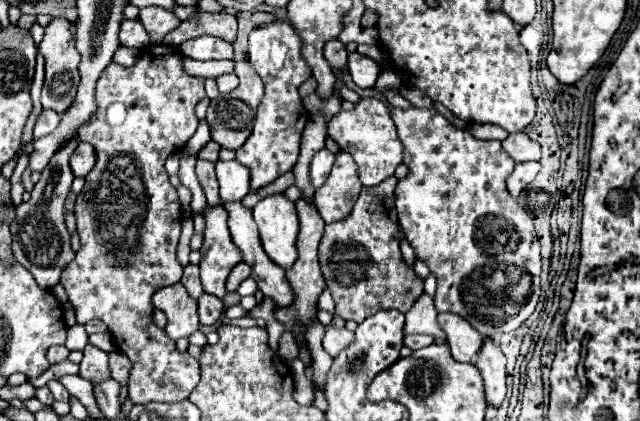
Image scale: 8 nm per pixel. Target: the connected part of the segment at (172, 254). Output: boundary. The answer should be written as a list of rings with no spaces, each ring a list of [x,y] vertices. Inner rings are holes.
[[[160,44],[160,46],[150,46],[150,48],[142,50],[138,62],[136,62],[134,66],[130,66],[130,68],[124,68],[124,66],[116,64],[116,62],[110,62],[110,64],[106,66],[106,70],[102,72],[102,76],[98,78],[98,84],[96,84],[96,104],[98,104],[98,108],[96,108],[96,112],[90,116],[90,120],[84,122],[84,124],[80,126],[80,130],[78,130],[80,142],[92,144],[94,150],[96,150],[98,160],[96,160],[96,166],[92,168],[92,172],[86,176],[86,186],[84,186],[84,190],[80,192],[80,196],[76,198],[76,206],[74,206],[74,214],[76,214],[76,220],[78,220],[78,236],[80,236],[80,244],[82,244],[82,246],[80,246],[80,250],[76,252],[76,258],[62,270],[60,284],[66,288],[68,302],[72,304],[74,314],[76,314],[76,322],[78,322],[78,324],[86,324],[86,322],[96,320],[96,318],[102,320],[102,322],[108,326],[108,330],[112,332],[116,344],[120,346],[118,350],[126,352],[128,358],[132,360],[132,372],[130,372],[130,382],[128,382],[128,396],[132,398],[134,404],[148,404],[148,402],[180,402],[180,400],[186,400],[186,398],[190,396],[190,392],[196,388],[198,380],[200,380],[200,368],[198,368],[200,364],[198,364],[198,360],[192,358],[192,356],[188,356],[188,352],[178,352],[178,350],[176,350],[176,344],[174,344],[156,324],[152,324],[152,310],[154,310],[154,306],[152,306],[152,294],[154,294],[158,288],[170,286],[170,284],[174,284],[174,282],[178,282],[178,280],[182,278],[182,266],[180,266],[178,260],[176,260],[176,246],[178,246],[178,238],[180,238],[182,208],[180,208],[180,204],[178,204],[176,188],[172,188],[172,184],[168,182],[168,172],[166,172],[166,168],[164,168],[164,162],[166,162],[166,158],[168,158],[172,152],[182,150],[182,148],[186,146],[186,142],[192,138],[192,134],[196,132],[198,118],[196,118],[194,108],[196,108],[196,104],[206,96],[206,94],[204,94],[204,78],[192,78],[192,76],[188,76],[188,74],[182,70],[180,60],[182,60],[182,54],[178,52],[178,48],[166,48],[164,44]],[[114,102],[120,102],[120,104],[124,104],[124,108],[126,108],[126,118],[124,118],[124,122],[118,124],[118,126],[110,126],[108,120],[106,120],[108,106],[114,104]],[[128,224],[136,224],[136,236],[134,236],[134,238],[126,238],[124,234],[120,234],[120,226],[128,226]],[[104,226],[110,226],[110,230],[112,230],[112,232],[118,232],[118,234],[106,234],[104,238],[100,238]]]

